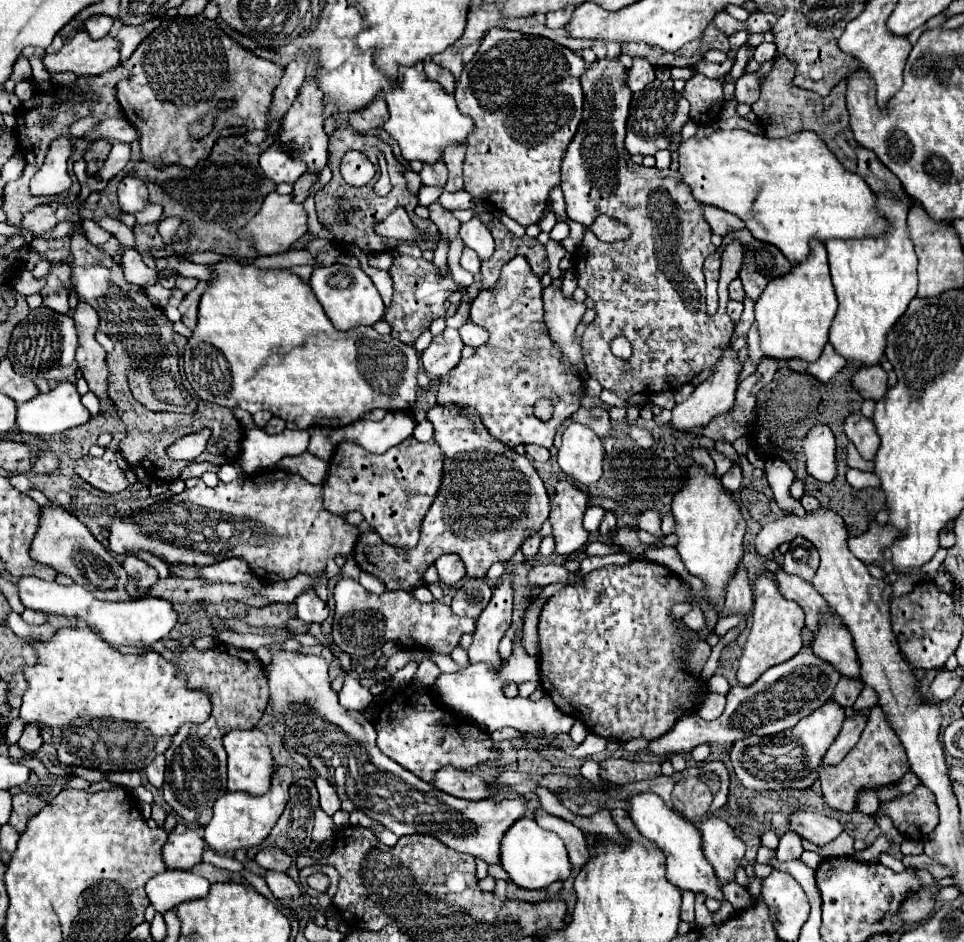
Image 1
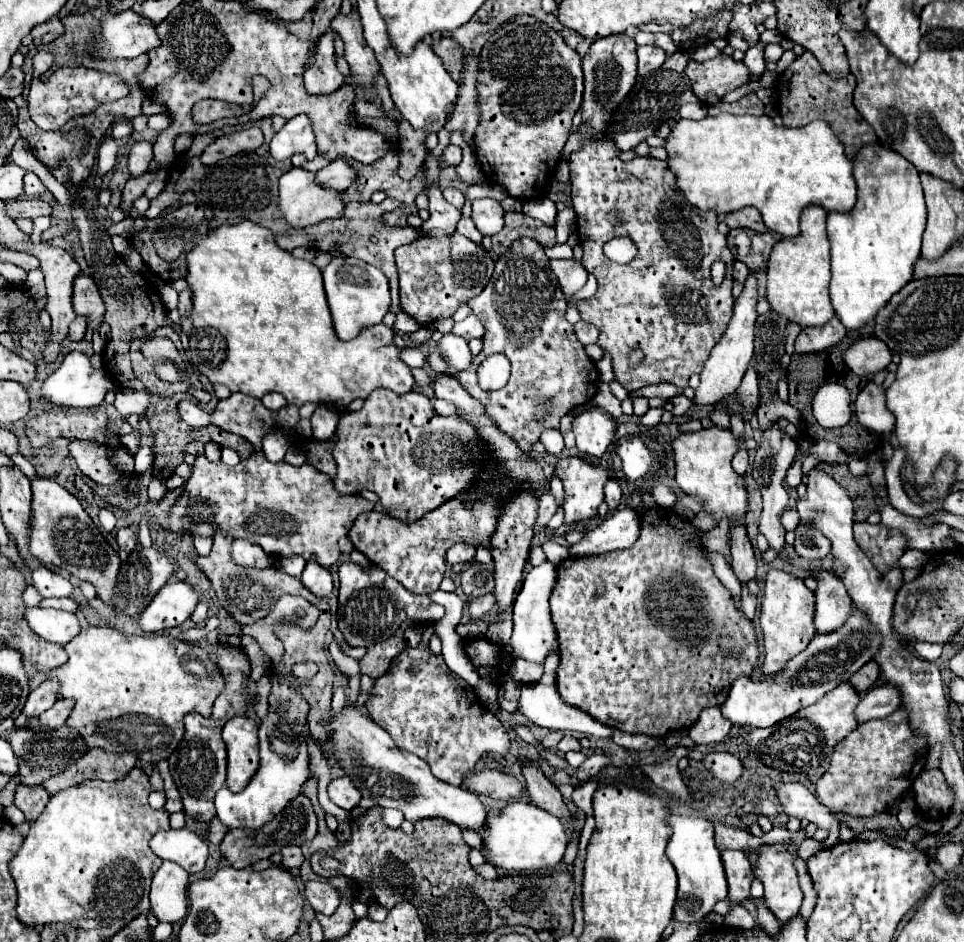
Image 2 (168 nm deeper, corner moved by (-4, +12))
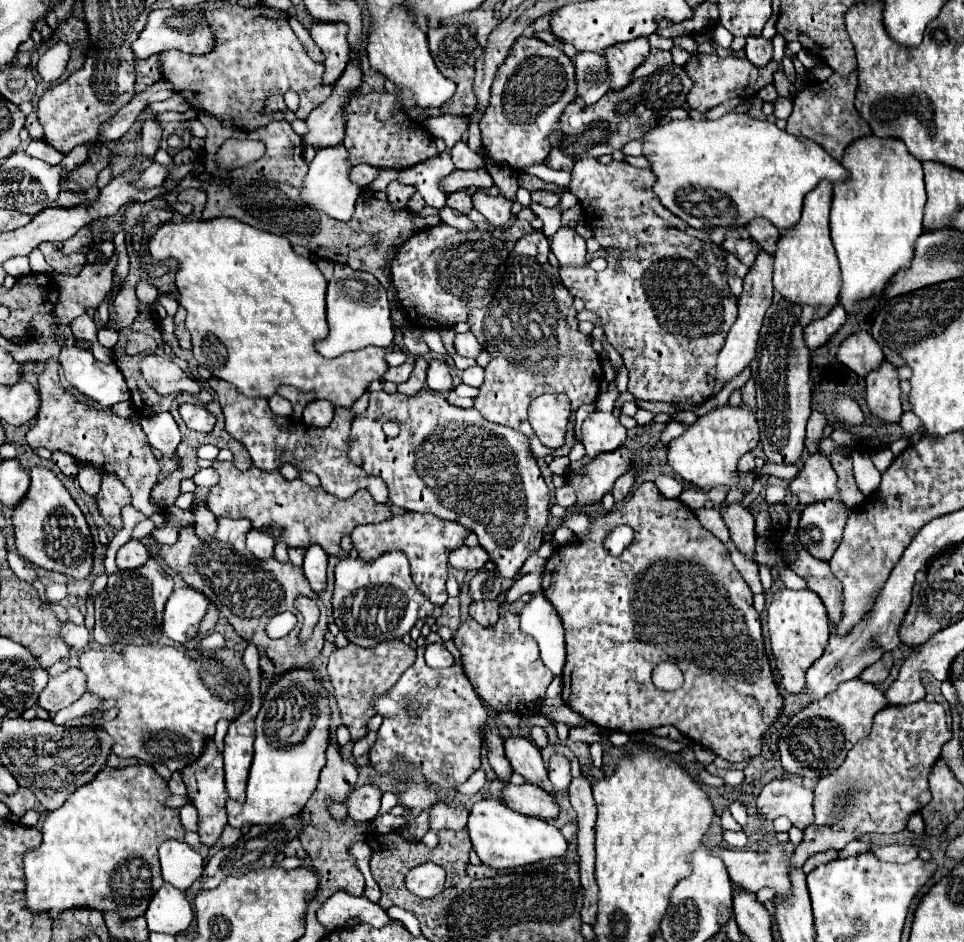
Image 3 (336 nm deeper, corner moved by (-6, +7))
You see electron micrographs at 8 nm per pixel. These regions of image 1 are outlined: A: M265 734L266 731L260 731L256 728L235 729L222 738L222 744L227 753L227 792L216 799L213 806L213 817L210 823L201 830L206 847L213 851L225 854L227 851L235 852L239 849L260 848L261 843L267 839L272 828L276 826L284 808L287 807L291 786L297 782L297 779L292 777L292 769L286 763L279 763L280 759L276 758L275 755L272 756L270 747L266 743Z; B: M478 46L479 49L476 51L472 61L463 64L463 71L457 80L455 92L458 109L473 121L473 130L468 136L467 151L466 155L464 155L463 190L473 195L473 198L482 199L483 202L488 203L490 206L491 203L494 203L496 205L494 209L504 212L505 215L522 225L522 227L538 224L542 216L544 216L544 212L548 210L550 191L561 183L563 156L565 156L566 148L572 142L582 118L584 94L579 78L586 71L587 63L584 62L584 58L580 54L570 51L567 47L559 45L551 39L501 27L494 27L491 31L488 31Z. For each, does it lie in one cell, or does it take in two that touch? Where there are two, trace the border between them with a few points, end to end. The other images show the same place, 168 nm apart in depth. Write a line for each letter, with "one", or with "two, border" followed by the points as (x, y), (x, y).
A: two, border (276, 758), (272, 762), (271, 781), (266, 792), (259, 795), (243, 791), (227, 792)
B: one

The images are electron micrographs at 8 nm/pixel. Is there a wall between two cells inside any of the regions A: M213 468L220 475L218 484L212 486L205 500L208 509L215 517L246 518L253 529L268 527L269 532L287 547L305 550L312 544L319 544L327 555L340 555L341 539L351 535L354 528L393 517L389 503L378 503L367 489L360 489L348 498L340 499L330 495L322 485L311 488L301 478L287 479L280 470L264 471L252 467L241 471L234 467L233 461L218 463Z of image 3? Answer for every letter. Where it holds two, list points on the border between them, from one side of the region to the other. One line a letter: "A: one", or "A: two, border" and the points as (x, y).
A: one

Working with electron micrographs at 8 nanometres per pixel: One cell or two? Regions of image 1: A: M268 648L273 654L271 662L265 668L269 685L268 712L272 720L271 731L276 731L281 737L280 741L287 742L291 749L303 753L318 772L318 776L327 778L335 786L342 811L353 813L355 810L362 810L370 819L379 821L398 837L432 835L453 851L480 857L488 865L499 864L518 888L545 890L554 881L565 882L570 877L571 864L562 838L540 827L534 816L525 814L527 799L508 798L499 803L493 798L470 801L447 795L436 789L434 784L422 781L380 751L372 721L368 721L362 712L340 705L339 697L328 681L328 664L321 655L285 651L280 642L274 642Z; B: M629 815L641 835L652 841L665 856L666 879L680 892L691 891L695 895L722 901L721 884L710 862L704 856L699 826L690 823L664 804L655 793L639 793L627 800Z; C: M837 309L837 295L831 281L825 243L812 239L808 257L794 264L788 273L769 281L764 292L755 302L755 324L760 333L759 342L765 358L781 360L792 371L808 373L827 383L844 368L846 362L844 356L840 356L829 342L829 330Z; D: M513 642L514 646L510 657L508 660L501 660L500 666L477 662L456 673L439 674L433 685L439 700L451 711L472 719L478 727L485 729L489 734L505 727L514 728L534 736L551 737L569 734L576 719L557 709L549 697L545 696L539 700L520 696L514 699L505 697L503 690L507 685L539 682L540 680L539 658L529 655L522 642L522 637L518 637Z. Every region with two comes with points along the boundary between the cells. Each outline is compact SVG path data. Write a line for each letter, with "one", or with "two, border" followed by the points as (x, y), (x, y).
A: two, border (525, 815), (518, 818), (503, 833), (499, 842), (499, 863)
B: one
C: two, border (828, 342), (814, 360), (806, 361), (797, 357), (787, 358), (783, 362)
D: one

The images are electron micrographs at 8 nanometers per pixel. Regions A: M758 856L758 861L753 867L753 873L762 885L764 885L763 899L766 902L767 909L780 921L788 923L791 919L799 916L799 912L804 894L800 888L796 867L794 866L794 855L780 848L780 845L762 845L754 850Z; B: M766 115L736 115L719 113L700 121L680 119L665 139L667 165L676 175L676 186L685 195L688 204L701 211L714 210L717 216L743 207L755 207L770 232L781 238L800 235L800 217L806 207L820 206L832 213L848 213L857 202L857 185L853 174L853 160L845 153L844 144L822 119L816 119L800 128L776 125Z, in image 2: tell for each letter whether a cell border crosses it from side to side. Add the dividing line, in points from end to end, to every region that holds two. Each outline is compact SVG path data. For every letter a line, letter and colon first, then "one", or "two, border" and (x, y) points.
A: one
B: one

